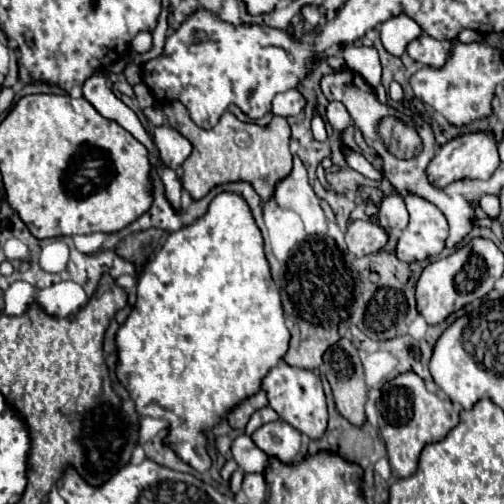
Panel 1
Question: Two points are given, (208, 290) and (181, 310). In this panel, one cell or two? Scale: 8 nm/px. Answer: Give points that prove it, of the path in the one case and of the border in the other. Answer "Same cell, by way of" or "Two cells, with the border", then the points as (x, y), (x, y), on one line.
Same cell, by way of (194, 303)

